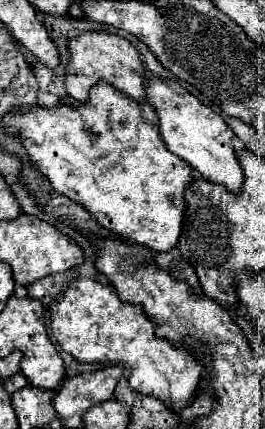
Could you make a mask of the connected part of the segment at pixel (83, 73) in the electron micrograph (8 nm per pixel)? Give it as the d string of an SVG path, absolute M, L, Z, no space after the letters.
M93 30L67 38L67 48L69 48L69 64L65 70L65 88L71 98L83 102L85 98L89 98L89 88L101 78L109 80L117 90L125 92L127 96L133 96L135 100L145 98L145 90L143 90L145 66L139 60L139 52L133 48L129 40L111 32Z

